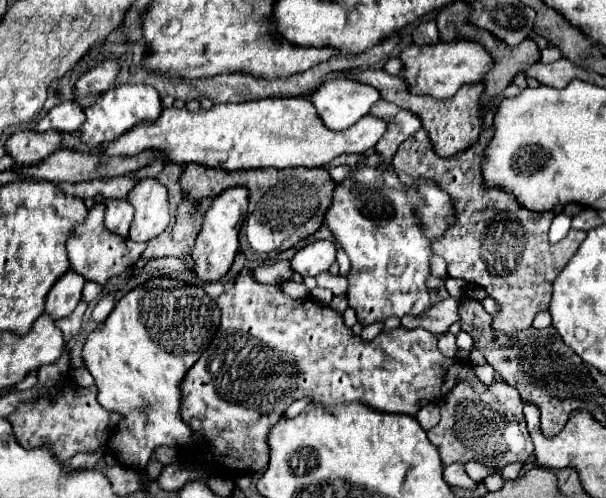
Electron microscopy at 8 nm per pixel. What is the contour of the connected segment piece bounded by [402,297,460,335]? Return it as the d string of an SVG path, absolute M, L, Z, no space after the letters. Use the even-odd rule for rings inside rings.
M454 297L442 299L440 303L420 313L420 317L402 317L402 327L406 329L422 327L434 335L442 335L444 331L448 331L452 323L458 321L458 303L460 299L454 299Z

